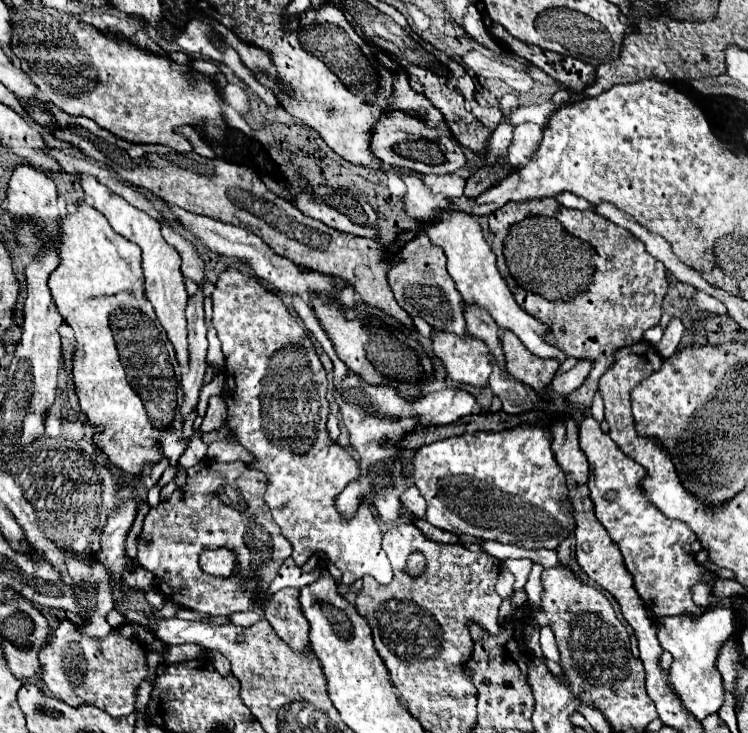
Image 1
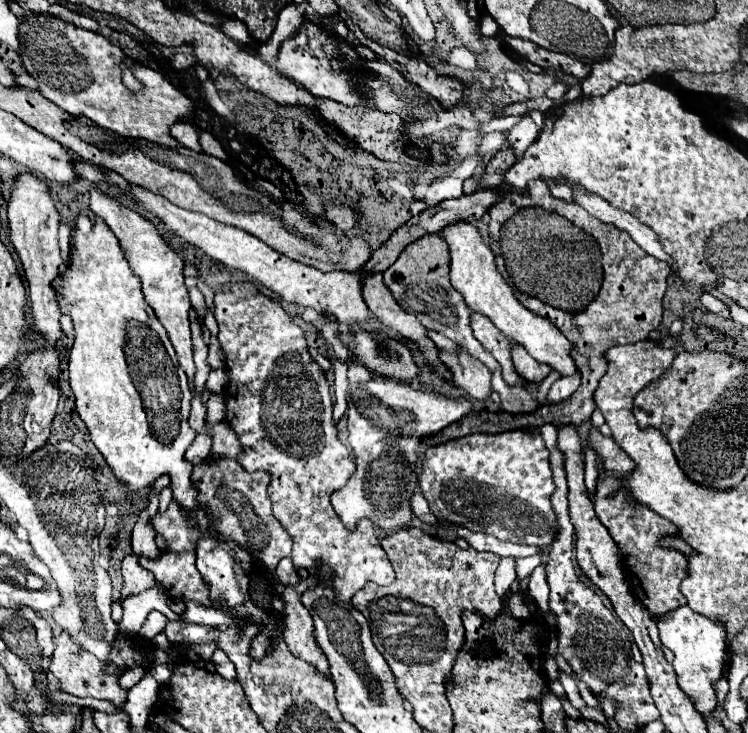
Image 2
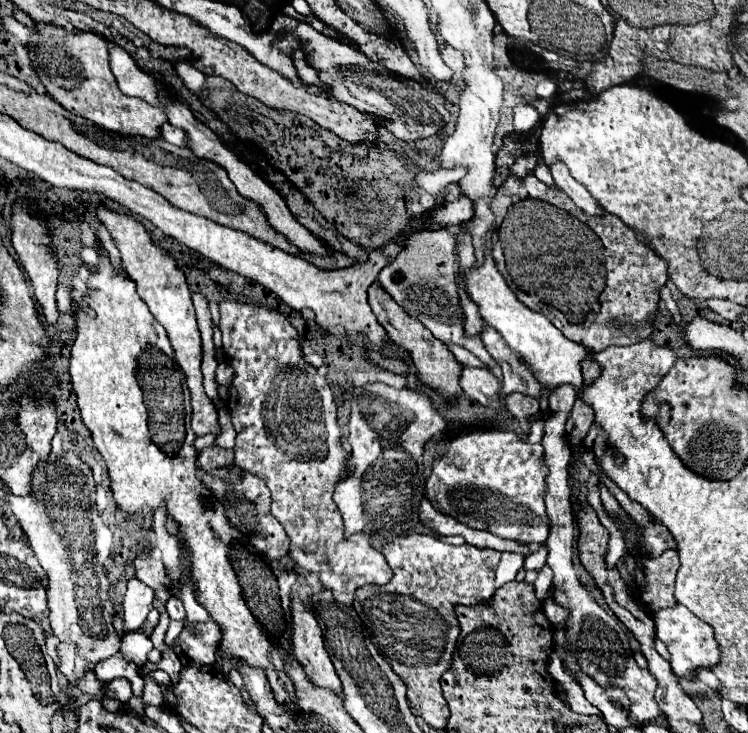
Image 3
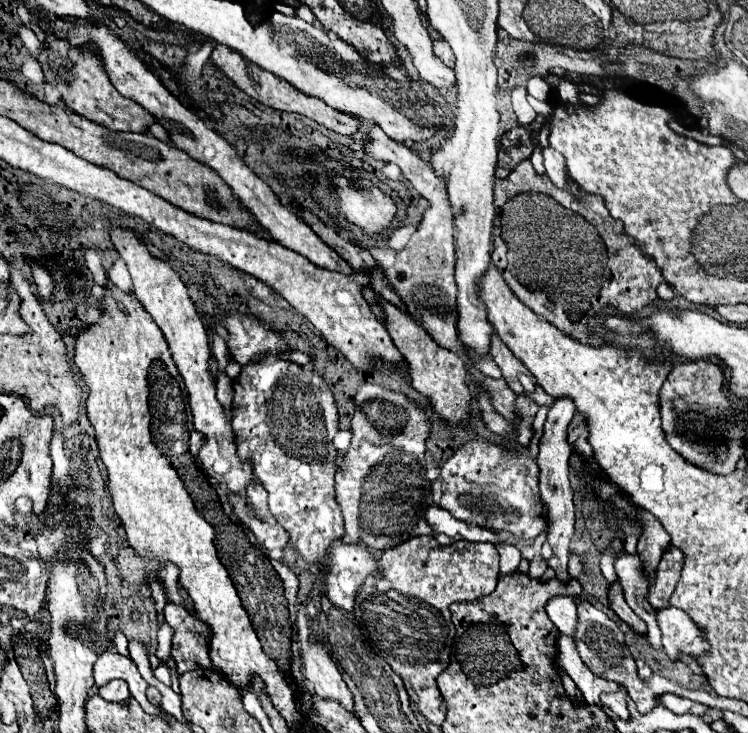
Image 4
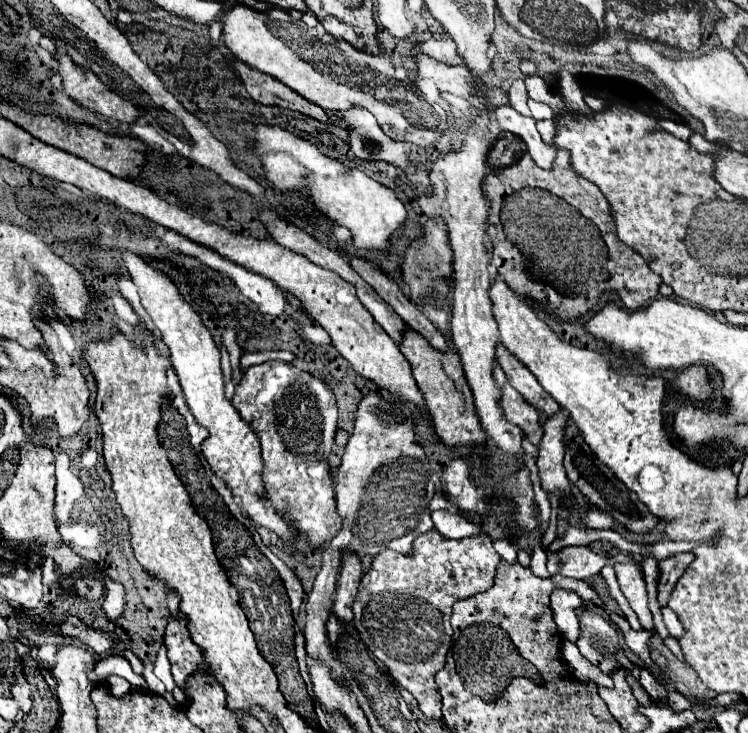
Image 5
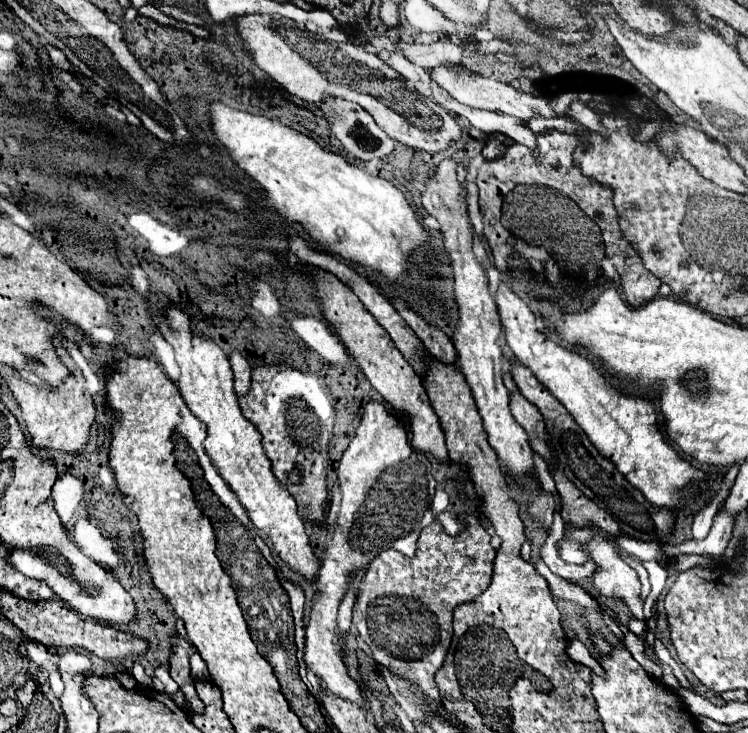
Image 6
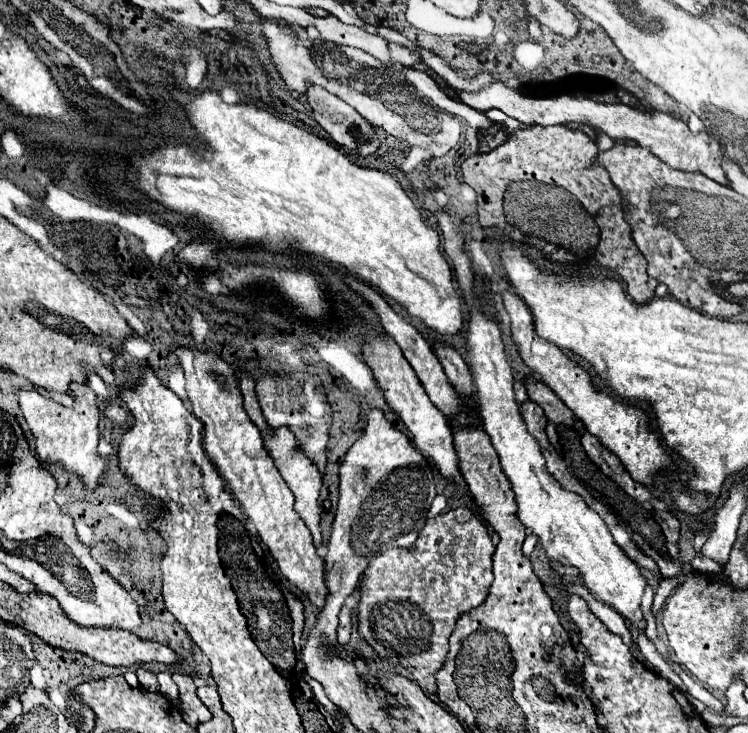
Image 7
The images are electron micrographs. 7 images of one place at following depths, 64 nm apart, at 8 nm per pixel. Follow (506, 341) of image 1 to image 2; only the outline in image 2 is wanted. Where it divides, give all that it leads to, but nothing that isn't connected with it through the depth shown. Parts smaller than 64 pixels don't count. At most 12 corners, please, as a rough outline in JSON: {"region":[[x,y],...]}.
{"region":[[512,344],[516,374],[540,384],[550,368],[532,360],[520,344]]}

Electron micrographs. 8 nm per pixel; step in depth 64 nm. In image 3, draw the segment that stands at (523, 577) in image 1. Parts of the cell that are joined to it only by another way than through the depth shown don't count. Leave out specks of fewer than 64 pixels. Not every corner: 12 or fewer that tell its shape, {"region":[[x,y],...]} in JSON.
{"region":[[543,544],[524,558],[524,568],[540,570],[546,564],[547,547]]}

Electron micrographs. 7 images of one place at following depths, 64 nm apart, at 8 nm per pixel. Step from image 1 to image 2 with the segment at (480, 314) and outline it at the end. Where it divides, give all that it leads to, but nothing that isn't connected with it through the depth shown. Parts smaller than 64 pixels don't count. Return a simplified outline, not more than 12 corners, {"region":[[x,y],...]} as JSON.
{"region":[[478,312],[470,316],[476,340],[500,362],[508,384],[526,382],[510,360],[510,340]]}

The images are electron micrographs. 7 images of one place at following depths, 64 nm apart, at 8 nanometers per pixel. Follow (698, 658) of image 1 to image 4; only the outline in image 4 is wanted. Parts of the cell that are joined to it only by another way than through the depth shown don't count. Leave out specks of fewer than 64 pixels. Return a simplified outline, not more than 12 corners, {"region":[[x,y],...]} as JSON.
{"region":[[674,606],[658,610],[656,622],[670,660],[704,656],[700,626]]}

